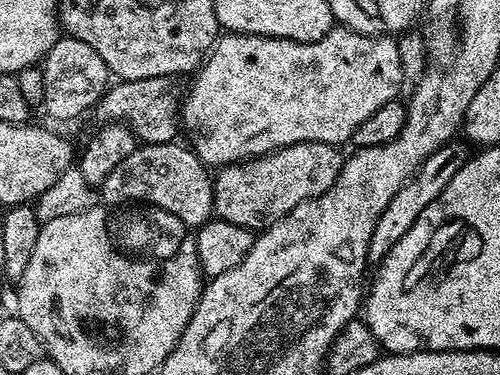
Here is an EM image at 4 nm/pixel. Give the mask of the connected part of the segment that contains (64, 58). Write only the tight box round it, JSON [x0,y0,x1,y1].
[43,35,111,121]

